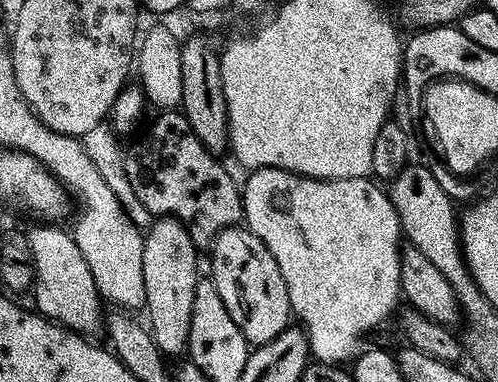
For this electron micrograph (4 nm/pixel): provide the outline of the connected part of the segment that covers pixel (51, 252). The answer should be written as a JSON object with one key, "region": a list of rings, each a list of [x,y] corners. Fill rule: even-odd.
{"region":[[[57,224],[37,225],[41,226],[26,231],[34,270],[34,309],[74,334],[95,336],[103,322],[105,306],[97,292],[97,284],[93,284],[93,274],[85,264],[85,256],[81,256],[81,248],[77,248],[74,237],[68,231],[66,234]]]}

